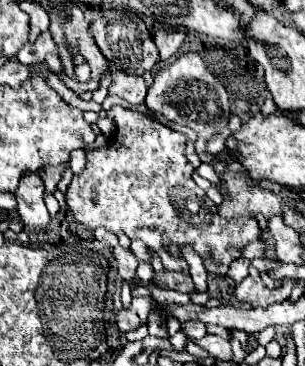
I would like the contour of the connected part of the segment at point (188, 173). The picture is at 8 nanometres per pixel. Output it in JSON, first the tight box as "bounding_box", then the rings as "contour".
{"bounding_box":[66,106,260,274],"contour":[[[114,106],[112,110],[108,110],[108,118],[114,120],[114,124],[116,124],[114,136],[100,150],[86,152],[84,172],[74,174],[74,178],[66,190],[66,204],[72,210],[74,218],[92,230],[96,226],[104,226],[106,230],[110,230],[114,234],[124,232],[130,240],[134,240],[134,238],[142,240],[146,246],[150,246],[162,258],[162,262],[168,270],[188,270],[188,264],[182,258],[176,260],[168,252],[162,250],[162,236],[174,240],[180,248],[184,244],[192,246],[204,258],[208,272],[226,274],[230,264],[242,256],[242,248],[248,242],[258,238],[258,234],[260,234],[258,222],[254,218],[226,220],[226,218],[214,214],[216,206],[212,202],[208,202],[204,190],[200,190],[196,186],[196,182],[192,180],[194,168],[184,156],[184,148],[186,148],[184,134],[156,122],[154,118],[150,118],[142,112],[128,110],[122,106]]]}

